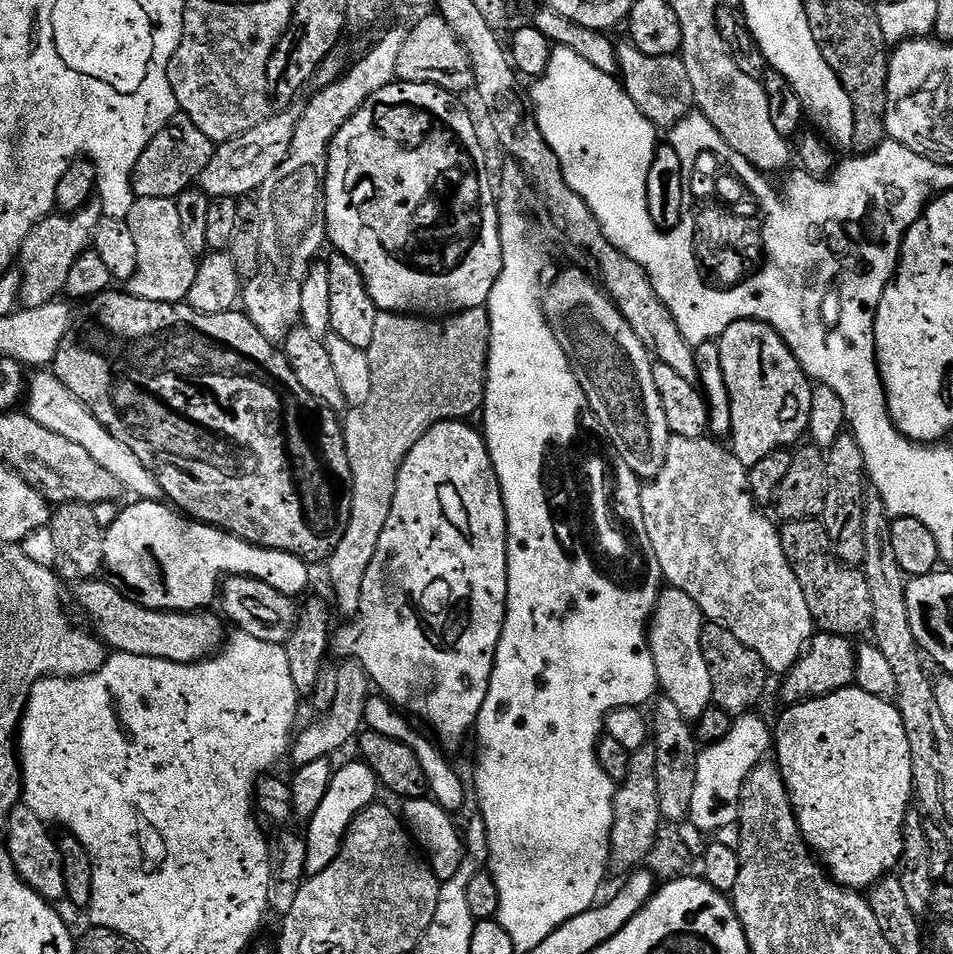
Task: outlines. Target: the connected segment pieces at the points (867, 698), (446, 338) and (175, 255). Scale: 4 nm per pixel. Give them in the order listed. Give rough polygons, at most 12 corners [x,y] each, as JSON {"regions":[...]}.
{"regions":[[[897,705],[783,710],[774,760],[837,884],[900,863],[914,800]],[[487,307],[381,311],[343,417],[352,509],[328,557],[360,611],[404,459],[484,406]],[[137,197],[129,293],[185,301],[198,262],[175,199]]]}

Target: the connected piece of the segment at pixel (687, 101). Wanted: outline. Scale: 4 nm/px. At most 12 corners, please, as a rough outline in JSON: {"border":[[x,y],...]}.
{"border":[[616,48],[622,83],[657,129],[693,111],[694,86],[679,55]]}

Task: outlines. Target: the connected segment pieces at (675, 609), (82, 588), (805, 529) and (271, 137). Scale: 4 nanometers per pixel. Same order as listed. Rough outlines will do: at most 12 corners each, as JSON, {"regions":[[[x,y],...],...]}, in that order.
{"regions":[[[661,591],[648,649],[663,695],[689,722],[712,704],[704,613]],[[77,583],[109,649],[175,664],[207,660],[226,632],[208,610],[162,612],[115,583]],[[823,519],[779,529],[813,625],[872,627],[870,582],[832,550]],[[292,110],[213,151],[199,187],[248,198],[292,145]]]}

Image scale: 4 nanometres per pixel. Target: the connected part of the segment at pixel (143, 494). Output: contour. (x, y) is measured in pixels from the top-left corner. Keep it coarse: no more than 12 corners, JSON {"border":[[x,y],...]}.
{"border":[[48,370],[31,377],[30,419],[82,446],[141,500],[151,470]]}

